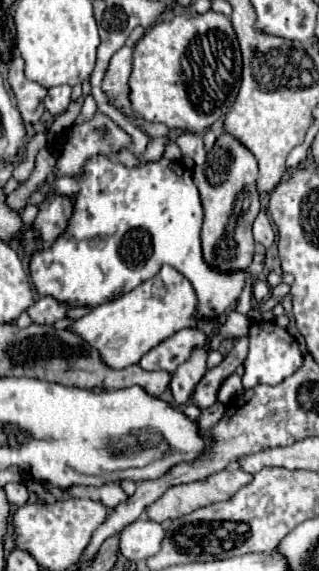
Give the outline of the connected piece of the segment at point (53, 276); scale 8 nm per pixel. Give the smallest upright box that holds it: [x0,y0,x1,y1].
[28,155,248,319]

